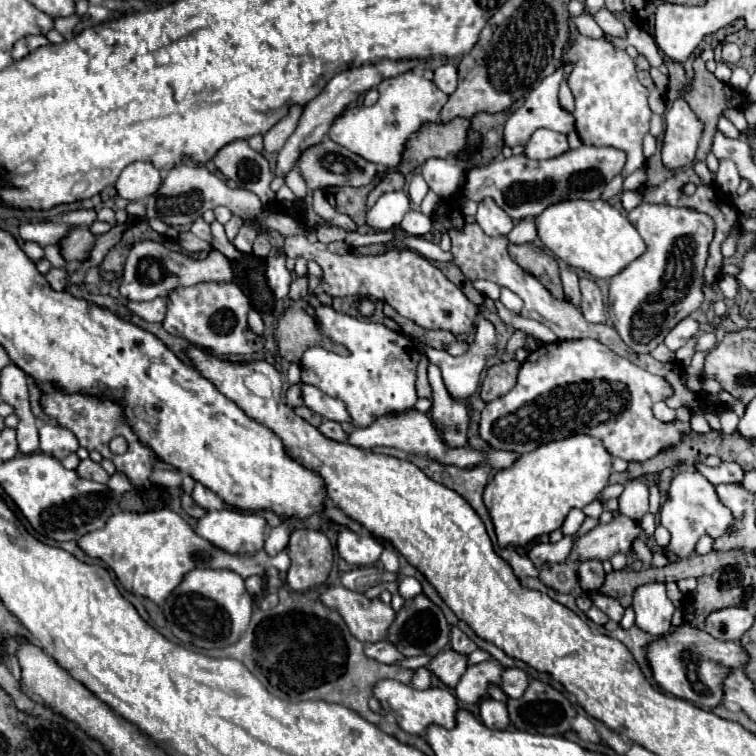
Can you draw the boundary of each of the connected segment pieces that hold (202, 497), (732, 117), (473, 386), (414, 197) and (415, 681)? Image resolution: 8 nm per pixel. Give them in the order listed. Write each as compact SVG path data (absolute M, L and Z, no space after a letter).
M196 482L196 486L194 486L192 498L194 498L194 502L196 502L198 506L202 506L202 508L206 508L206 510L222 510L222 508L224 508L224 502L222 502L212 490L208 490L206 486L202 486L202 484L198 484L198 482Z
M726 110L724 112L724 116L744 134L746 132L746 118L744 118L744 114L742 114L742 110Z
M480 318L476 324L476 338L470 344L470 350L464 356L450 356L448 352L440 352L434 348L426 348L426 356L430 362L438 364L442 370L442 380L450 396L456 400L464 400L478 390L480 372L484 370L486 358L496 352L496 332L494 326Z
M414 174L412 180L410 180L410 186L408 186L410 200L412 200L416 206L420 206L422 200L424 200L424 196L426 196L426 192L428 192L428 184L424 182L424 178L422 178L420 174Z
M418 668L414 678L412 678L412 686L416 690L426 690L430 686L430 670L428 668Z

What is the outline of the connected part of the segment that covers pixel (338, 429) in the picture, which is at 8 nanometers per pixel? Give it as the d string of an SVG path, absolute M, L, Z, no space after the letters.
M324 420L322 426L320 426L320 432L336 442L346 442L348 440L348 434L342 430L342 426L338 422L330 422L330 420Z

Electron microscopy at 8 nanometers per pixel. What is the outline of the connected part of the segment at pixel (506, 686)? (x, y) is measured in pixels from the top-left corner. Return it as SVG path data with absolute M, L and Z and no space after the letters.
M508 668L502 676L502 686L500 688L508 694L508 698L518 698L528 688L528 674L520 668Z

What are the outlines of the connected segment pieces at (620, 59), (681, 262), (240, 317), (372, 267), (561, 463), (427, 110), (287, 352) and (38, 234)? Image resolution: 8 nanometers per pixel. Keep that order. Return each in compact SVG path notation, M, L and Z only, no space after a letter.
M578 36L576 44L568 48L566 60L576 64L568 78L568 84L576 98L574 118L576 132L582 144L614 146L624 150L628 160L622 176L628 176L634 170L642 168L646 164L646 158L642 154L642 138L650 128L652 110L648 108L648 90L636 76L634 60L624 50L616 50L606 40L592 40L584 36Z
M638 204L628 220L634 224L638 234L642 236L646 250L632 264L628 264L622 272L610 278L610 320L618 330L620 338L638 354L652 352L664 336L686 316L696 312L704 302L704 266L710 248L710 240L714 238L714 220L702 212L694 212L690 208L672 208L660 204Z
M196 284L190 288L178 288L168 296L168 314L164 318L164 328L174 334L174 336L182 336L192 344L198 344L202 348L212 350L218 356L228 356L228 354L254 354L258 350L264 348L264 336L254 334L252 330L248 330L248 316L250 310L250 300L244 296L244 292L236 286L236 284Z
M304 234L286 236L284 252L288 256L304 256L306 260L316 260L324 272L322 282L316 286L316 294L336 296L360 296L360 298L376 298L390 304L398 314L416 322L422 328L442 328L458 334L470 334L474 330L474 320L478 308L464 296L464 292L452 284L430 260L422 258L412 250L390 250L380 256L358 256L346 254L336 256L328 252L326 244L316 242L310 244Z
M586 434L570 436L558 442L548 442L538 446L534 452L522 454L512 468L506 468L494 474L494 478L488 482L482 496L492 516L492 524L494 524L494 532L500 548L526 546L530 540L542 534L550 534L552 530L558 530L572 508L584 508L586 504L590 504L600 496L600 492L608 484L610 472L612 472L612 456L606 452L606 448L598 438L592 438Z
M404 72L396 78L382 80L382 96L374 106L356 106L346 108L338 120L330 126L330 140L342 144L350 152L374 162L388 166L390 170L402 162L402 148L406 140L418 132L418 128L426 122L438 122L440 110L446 104L448 96L430 80Z
M288 308L278 320L276 334L280 356L288 362L298 362L302 352L312 346L322 346L326 350L346 354L346 348L342 348L342 344L334 344L332 340L326 340L326 336L322 336L314 318L302 308Z
M38 222L38 224L20 224L20 238L22 240L32 240L38 242L40 246L48 244L58 244L60 238L68 234L70 226L64 224L52 224L52 222Z

